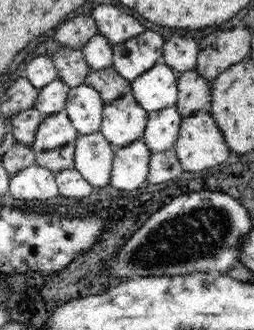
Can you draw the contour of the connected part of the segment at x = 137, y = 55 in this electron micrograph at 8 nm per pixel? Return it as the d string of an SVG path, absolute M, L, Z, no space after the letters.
M146 29L124 43L113 45L113 66L122 77L134 81L162 60L164 44L161 34Z

